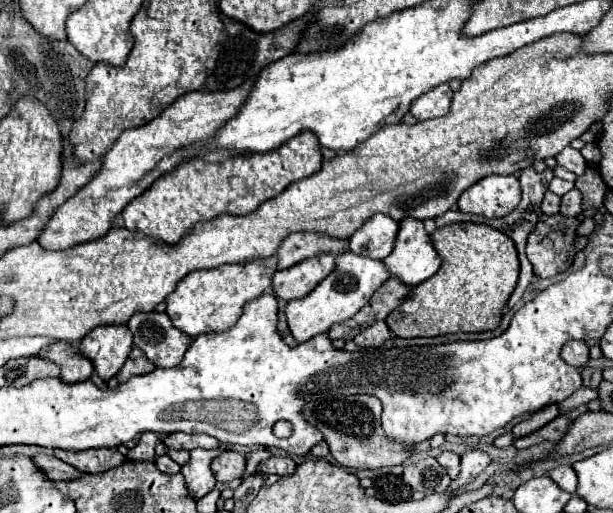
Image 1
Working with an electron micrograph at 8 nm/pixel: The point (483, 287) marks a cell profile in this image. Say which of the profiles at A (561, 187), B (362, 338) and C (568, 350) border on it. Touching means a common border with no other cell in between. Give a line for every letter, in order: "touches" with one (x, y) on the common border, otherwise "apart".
A: apart
B: touches (388, 327)
C: apart

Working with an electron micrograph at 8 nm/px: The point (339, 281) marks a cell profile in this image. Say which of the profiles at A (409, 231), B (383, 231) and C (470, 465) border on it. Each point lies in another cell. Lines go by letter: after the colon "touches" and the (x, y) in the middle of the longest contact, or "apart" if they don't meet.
A: touches (386, 267)
B: touches (364, 255)
C: apart

